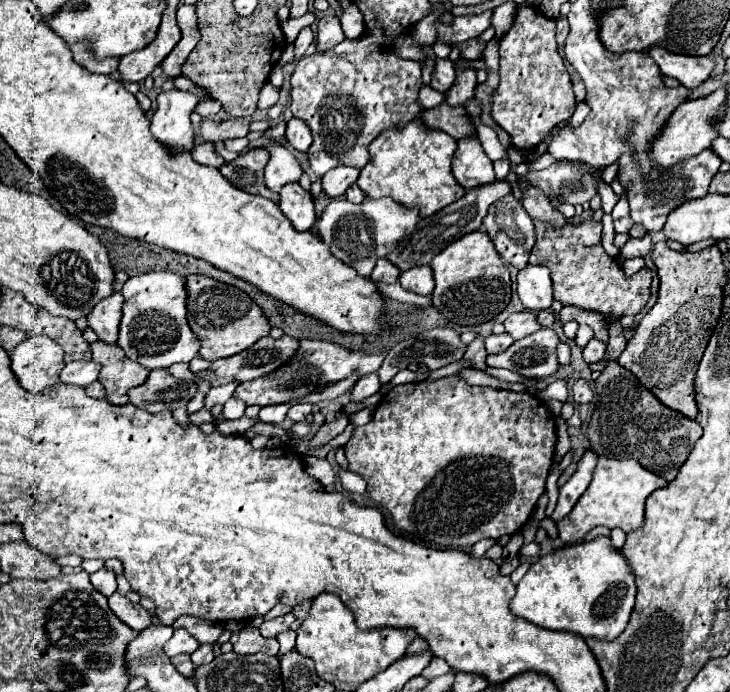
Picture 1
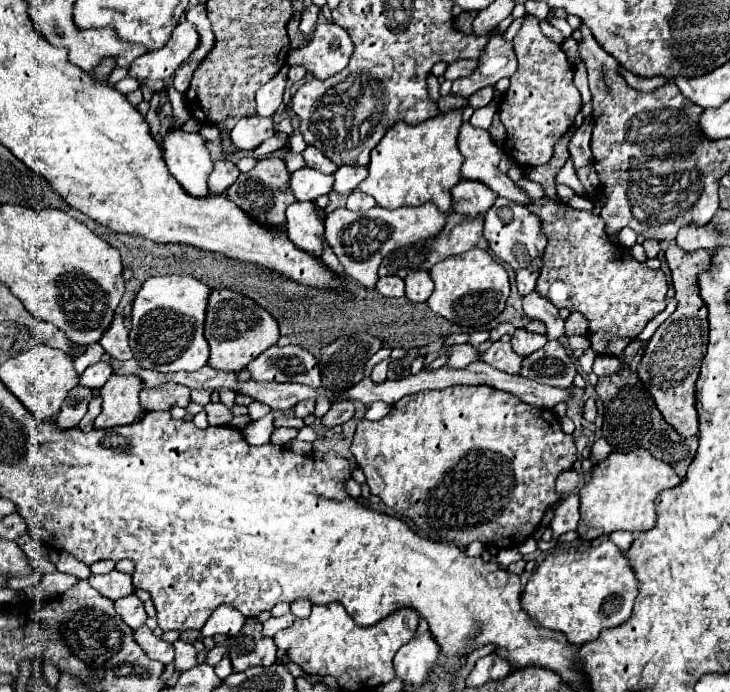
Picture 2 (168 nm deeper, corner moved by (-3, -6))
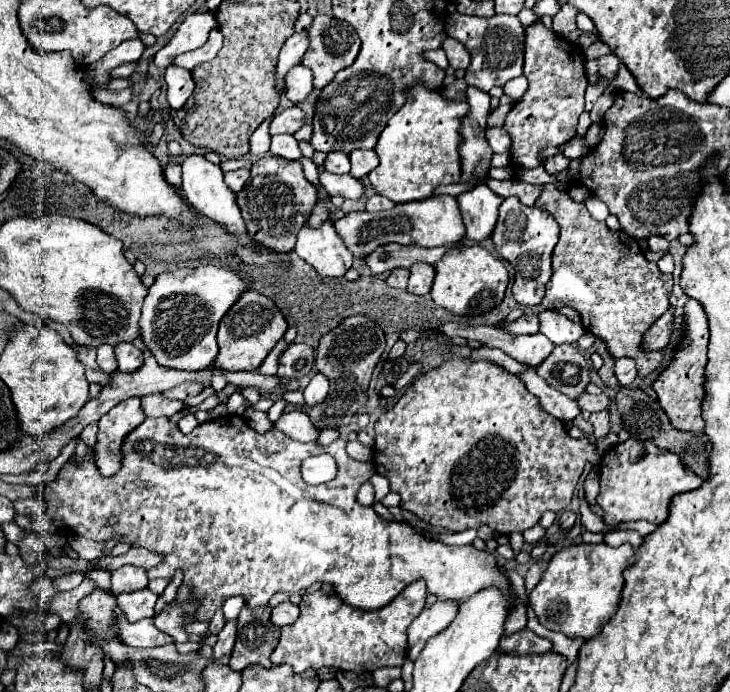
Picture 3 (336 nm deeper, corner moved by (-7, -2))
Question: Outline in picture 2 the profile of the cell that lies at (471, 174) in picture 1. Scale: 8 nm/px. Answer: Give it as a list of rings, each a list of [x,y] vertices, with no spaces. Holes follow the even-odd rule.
[[[461,180],[453,188],[451,210],[467,218],[477,218],[481,214],[487,214],[487,210],[493,206],[495,200],[497,200],[497,194],[491,194],[491,190],[487,190],[483,184]]]

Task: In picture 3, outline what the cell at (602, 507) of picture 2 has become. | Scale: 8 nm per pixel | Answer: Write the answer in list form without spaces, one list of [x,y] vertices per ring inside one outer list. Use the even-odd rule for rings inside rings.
[[[629,438],[605,452],[605,456],[601,458],[599,478],[601,492],[597,496],[597,504],[605,512],[603,522],[607,526],[615,526],[627,520],[647,520],[659,526],[661,522],[665,522],[669,502],[675,494],[695,490],[703,484],[699,476],[687,470],[679,456],[657,448],[653,442],[639,442],[635,438]]]

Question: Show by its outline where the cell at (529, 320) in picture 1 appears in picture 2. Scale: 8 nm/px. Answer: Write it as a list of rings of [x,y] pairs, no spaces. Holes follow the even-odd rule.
[[[517,328],[515,334],[511,336],[511,348],[521,356],[529,356],[533,352],[537,352],[539,348],[543,348],[547,344],[547,338],[543,334],[531,334],[523,328]]]

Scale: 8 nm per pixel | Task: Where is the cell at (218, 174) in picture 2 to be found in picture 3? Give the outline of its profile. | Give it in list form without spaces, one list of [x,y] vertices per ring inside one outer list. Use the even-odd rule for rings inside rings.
[[[241,168],[241,170],[233,170],[233,172],[225,172],[225,182],[233,192],[239,192],[245,184],[245,180],[249,178],[249,170]]]

